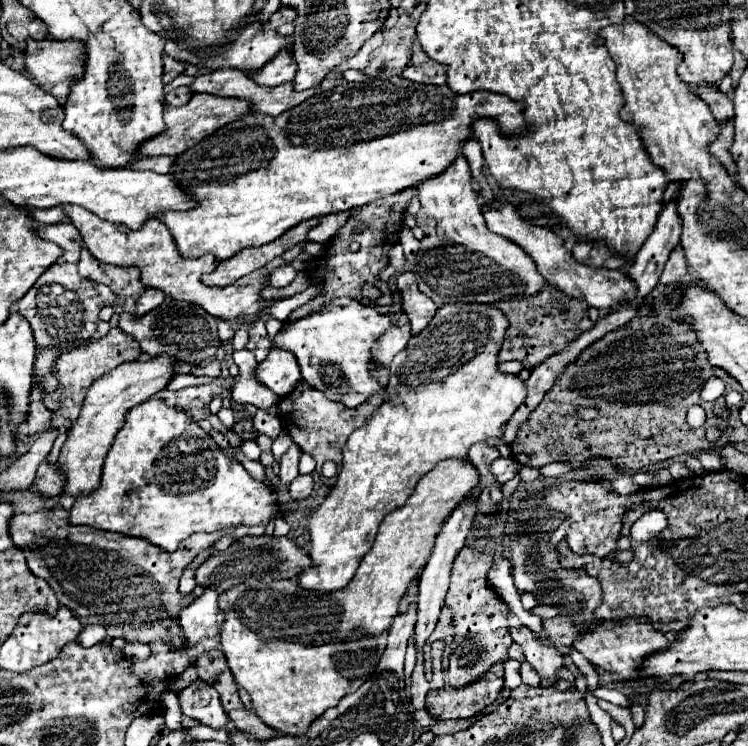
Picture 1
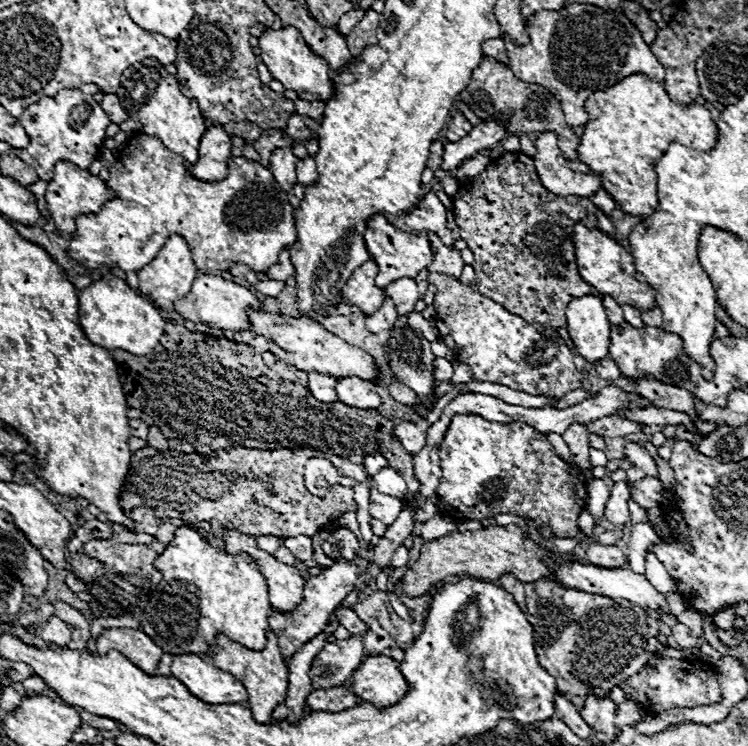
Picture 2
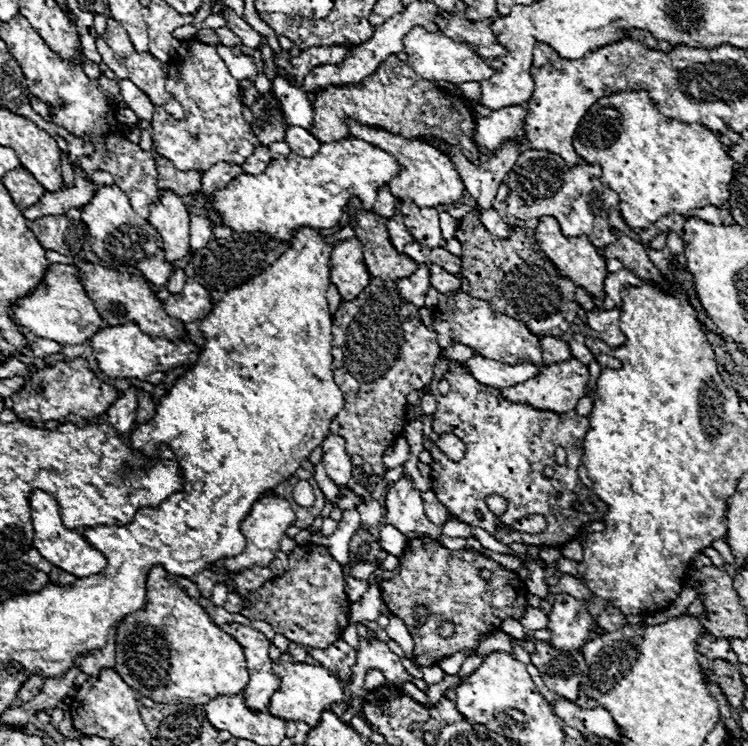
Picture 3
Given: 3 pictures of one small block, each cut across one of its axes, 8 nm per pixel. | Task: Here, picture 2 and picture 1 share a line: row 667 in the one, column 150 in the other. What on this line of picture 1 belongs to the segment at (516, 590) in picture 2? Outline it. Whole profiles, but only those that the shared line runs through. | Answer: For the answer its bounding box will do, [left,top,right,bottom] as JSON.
[24,530,222,650]

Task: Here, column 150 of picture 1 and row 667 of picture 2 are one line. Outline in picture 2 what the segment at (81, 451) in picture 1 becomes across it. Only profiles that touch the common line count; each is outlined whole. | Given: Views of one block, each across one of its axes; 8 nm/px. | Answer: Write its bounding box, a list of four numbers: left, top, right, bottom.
[352,656,408,708]

